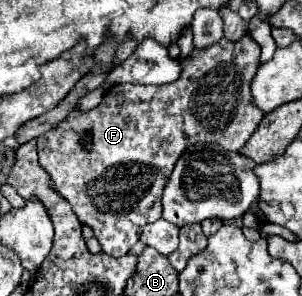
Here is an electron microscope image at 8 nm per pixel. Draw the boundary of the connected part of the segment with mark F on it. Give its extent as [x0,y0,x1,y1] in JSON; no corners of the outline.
[36,36,264,258]

